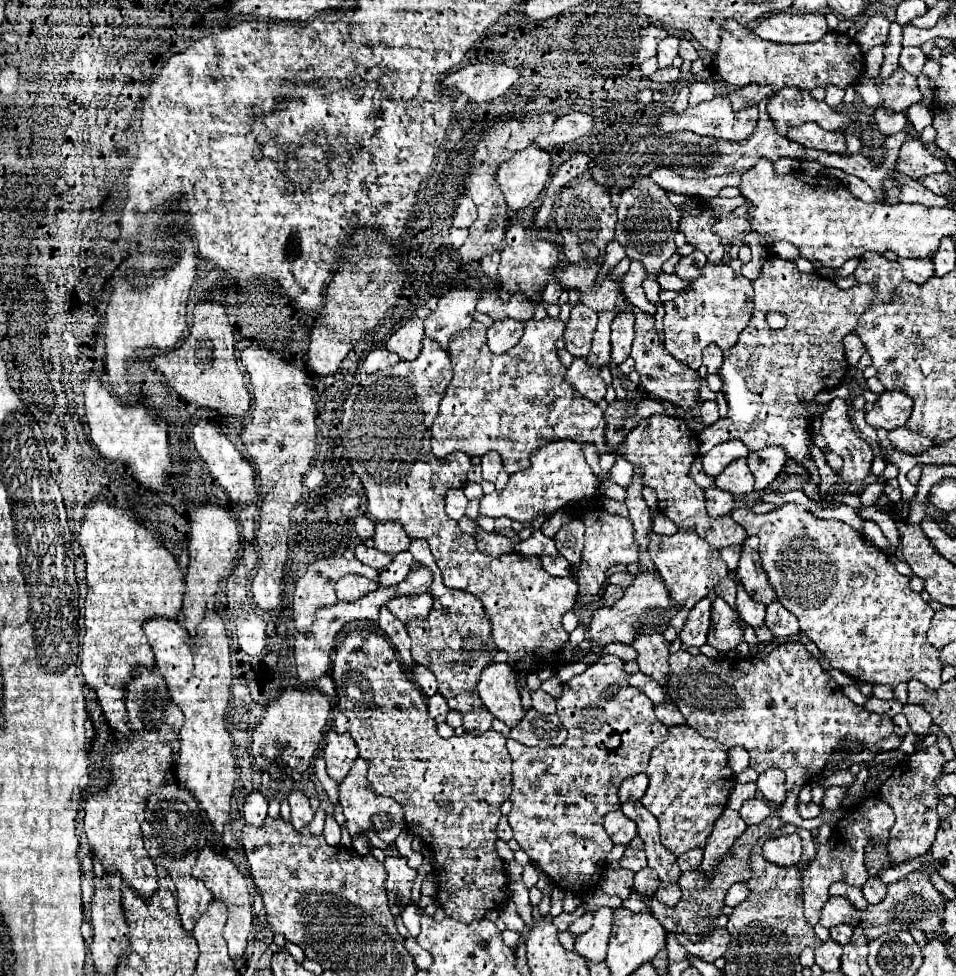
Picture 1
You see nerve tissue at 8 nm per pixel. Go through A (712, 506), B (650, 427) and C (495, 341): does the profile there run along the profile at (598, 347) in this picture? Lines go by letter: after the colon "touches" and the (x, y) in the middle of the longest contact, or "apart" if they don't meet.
A: apart
B: apart
C: apart

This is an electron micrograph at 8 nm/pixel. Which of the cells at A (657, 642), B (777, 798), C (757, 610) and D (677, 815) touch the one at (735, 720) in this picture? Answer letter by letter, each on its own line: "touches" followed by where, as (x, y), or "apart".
A: touches (670, 671)
B: touches (778, 769)
C: apart
D: touches (705, 737)

